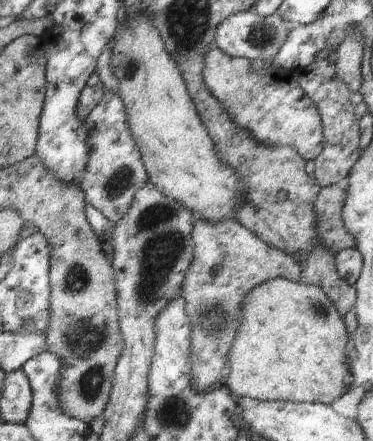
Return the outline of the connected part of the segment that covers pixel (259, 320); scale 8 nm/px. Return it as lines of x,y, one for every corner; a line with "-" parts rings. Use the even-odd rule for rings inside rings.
271,278
255,286
241,300
240,324
227,350
227,377
221,380
232,395
258,401
290,401
329,405
348,390
348,360
344,354
349,335
341,317
325,294
311,284
297,283
285,278

